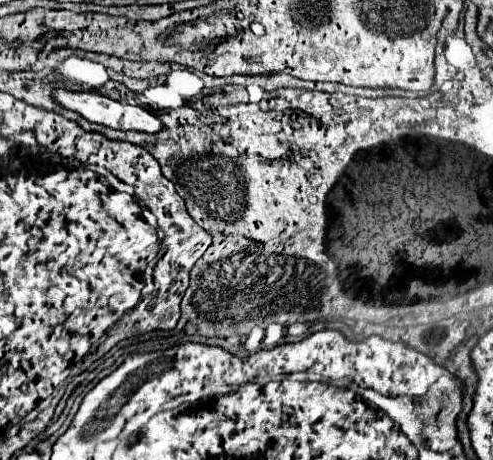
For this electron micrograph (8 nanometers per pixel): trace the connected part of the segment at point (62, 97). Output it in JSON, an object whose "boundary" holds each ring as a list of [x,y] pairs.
{"boundary":[[[55,88],[51,98],[65,110],[81,114],[89,122],[97,122],[115,130],[139,130],[139,132],[159,132],[163,128],[161,120],[141,106],[131,106],[93,92],[71,92]]]}

